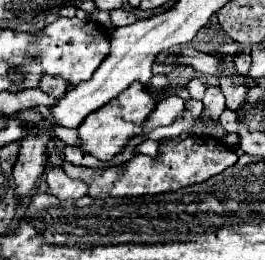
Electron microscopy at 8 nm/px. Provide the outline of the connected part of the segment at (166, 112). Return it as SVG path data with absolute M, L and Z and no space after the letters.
M167 96L167 98L163 98L163 100L157 104L157 108L155 108L155 110L147 116L147 120L143 122L143 126L141 126L143 134L139 134L139 136L135 136L135 138L143 140L143 136L145 136L149 130L159 128L159 126L173 124L177 118L183 116L183 112L185 112L185 104L183 104L183 100L181 100L179 96Z

